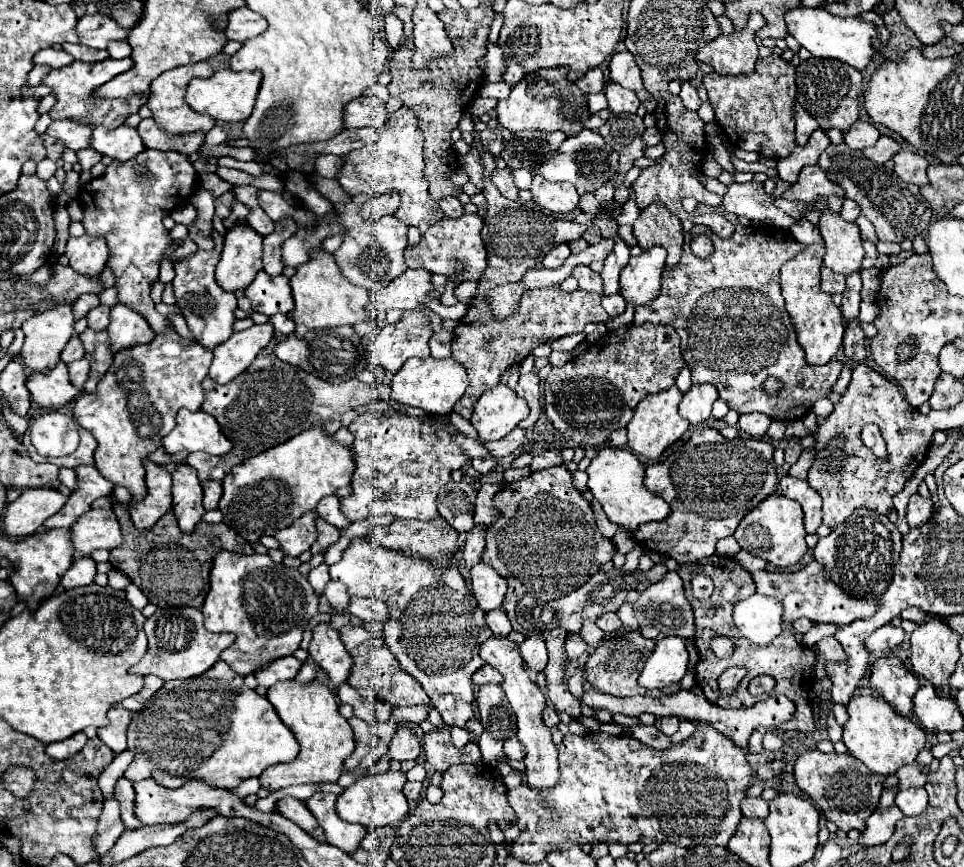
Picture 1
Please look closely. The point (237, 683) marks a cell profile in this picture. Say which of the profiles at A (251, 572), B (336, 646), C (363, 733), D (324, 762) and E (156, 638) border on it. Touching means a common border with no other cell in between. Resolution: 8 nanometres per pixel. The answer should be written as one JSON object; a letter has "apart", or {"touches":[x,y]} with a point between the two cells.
{"A":{"touches":[231,668]},"B":"apart","C":"apart","D":{"touches":[289,731]},"E":{"touches":[193,676]}}

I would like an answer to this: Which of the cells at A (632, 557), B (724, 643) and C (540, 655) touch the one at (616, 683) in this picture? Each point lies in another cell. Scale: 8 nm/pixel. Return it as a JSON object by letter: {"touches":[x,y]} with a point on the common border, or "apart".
{"A":"apart","B":"apart","C":"apart"}

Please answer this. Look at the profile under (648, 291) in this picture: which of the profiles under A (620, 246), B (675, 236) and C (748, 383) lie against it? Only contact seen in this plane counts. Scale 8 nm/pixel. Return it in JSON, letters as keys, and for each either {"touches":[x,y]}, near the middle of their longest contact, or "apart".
{"A":{"touches":[620,273]},"B":{"touches":[663,247]},"C":{"touches":[657,294]}}

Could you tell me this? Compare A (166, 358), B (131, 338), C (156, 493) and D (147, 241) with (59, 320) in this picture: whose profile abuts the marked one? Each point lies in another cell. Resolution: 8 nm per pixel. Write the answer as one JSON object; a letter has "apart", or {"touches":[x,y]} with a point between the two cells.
{"A":"apart","B":"apart","C":"apart","D":"apart"}

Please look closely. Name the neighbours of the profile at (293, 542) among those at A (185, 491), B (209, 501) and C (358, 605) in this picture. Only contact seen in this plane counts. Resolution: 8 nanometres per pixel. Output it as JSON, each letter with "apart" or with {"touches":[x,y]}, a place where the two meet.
{"A":"apart","B":"apart","C":"apart"}

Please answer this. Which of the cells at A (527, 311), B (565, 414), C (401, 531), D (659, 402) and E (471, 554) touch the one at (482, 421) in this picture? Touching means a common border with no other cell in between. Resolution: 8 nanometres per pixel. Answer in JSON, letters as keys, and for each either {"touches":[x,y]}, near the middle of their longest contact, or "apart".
{"A":{"touches":[479,397]},"B":"apart","C":"apart","D":"apart","E":"apart"}

